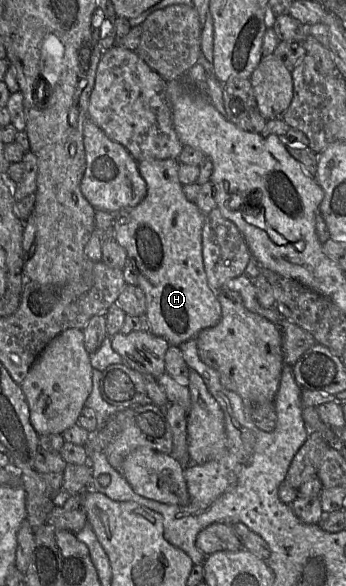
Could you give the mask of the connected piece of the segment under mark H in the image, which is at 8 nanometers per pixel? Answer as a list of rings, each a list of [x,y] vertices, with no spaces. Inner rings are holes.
[[[174,159],[139,161],[138,170],[146,182],[146,196],[133,209],[116,213],[113,227],[114,239],[126,250],[130,262],[138,270],[138,286],[145,294],[145,315],[150,332],[177,347],[195,339],[199,332],[217,325],[221,319],[221,305],[215,290],[209,286],[203,263],[202,229],[205,216],[195,203],[185,198],[178,167],[179,162]]]

